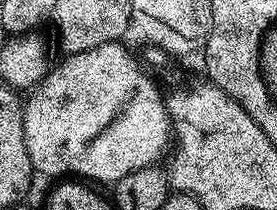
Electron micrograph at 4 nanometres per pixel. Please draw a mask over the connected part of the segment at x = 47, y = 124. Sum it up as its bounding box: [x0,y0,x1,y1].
[22,41,172,184]

